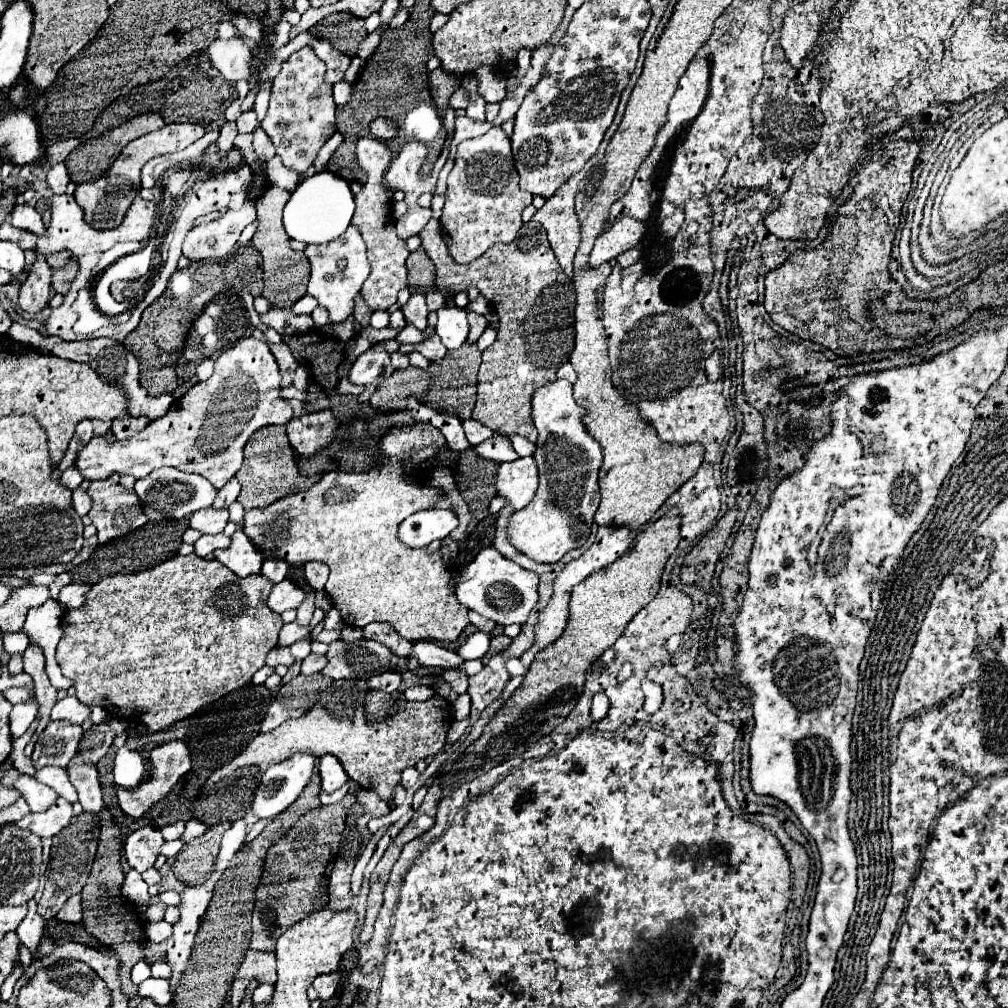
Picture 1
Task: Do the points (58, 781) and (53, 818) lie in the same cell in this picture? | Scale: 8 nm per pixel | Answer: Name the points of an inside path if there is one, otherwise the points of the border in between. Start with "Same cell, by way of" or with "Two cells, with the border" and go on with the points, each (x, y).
Two cells, with the border (60, 797), (66, 798), (67, 800), (70, 800), (73, 803), (74, 816)

